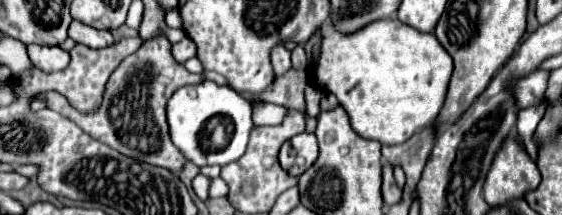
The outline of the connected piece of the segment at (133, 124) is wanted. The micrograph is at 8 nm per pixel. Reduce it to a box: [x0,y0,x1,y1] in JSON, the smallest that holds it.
[33,37,203,173]

